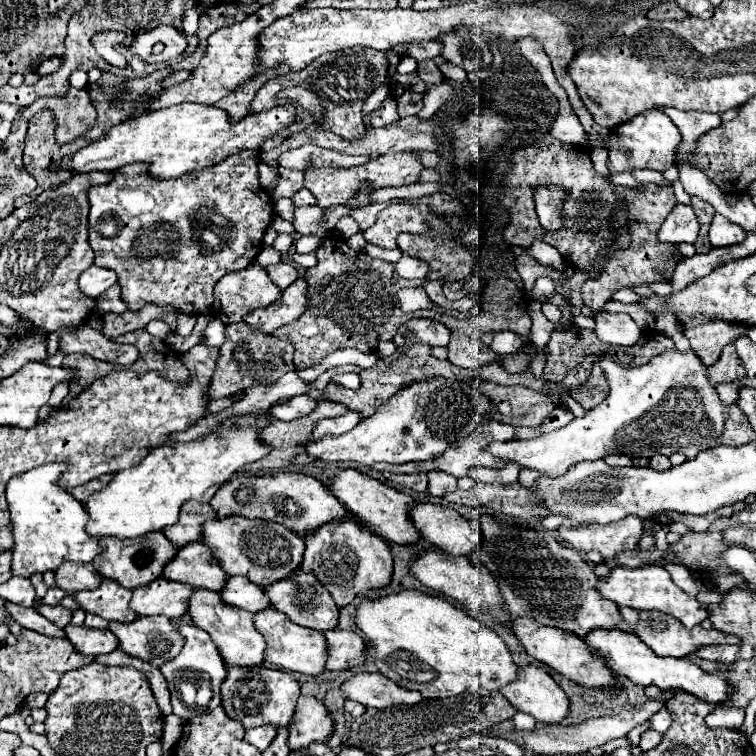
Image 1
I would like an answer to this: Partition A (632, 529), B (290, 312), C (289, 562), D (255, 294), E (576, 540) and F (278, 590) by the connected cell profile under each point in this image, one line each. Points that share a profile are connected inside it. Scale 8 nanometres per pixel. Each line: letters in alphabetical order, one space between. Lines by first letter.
A E
B
C
D
F

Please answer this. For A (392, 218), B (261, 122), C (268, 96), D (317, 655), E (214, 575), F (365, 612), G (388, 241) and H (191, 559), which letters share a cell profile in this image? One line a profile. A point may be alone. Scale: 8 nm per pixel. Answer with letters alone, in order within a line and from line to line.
A G
B
C
D
E H
F

